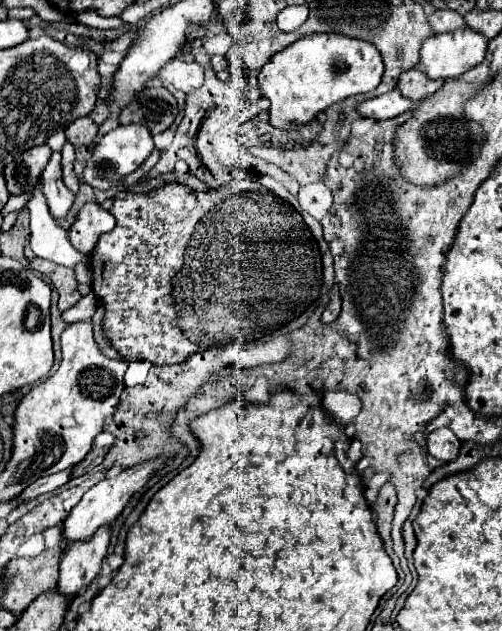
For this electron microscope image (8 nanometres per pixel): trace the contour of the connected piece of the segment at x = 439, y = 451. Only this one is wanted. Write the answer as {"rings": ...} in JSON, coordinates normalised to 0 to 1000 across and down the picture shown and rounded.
{"rings":[[[894,677],[871,680],[851,693],[851,712],[855,718],[875,731],[906,731],[918,712],[918,699],[906,693],[906,686]]]}

